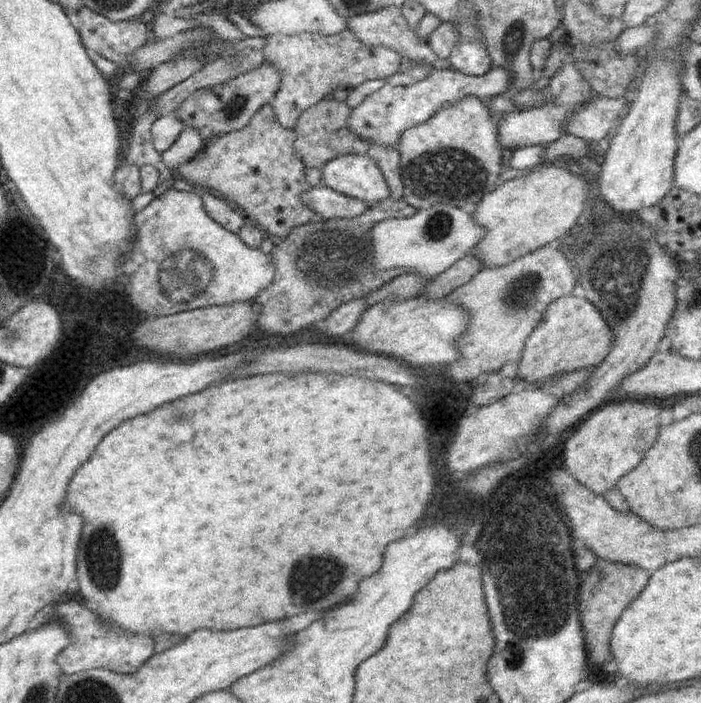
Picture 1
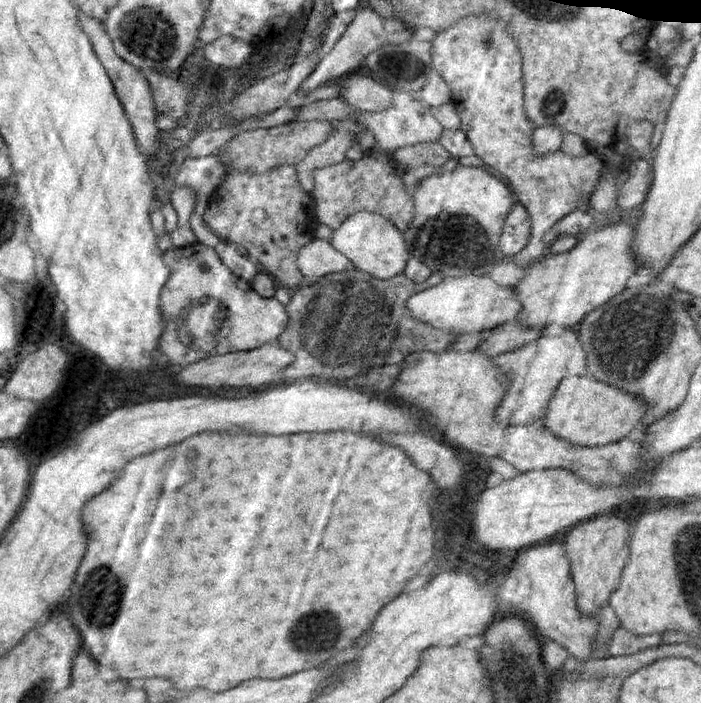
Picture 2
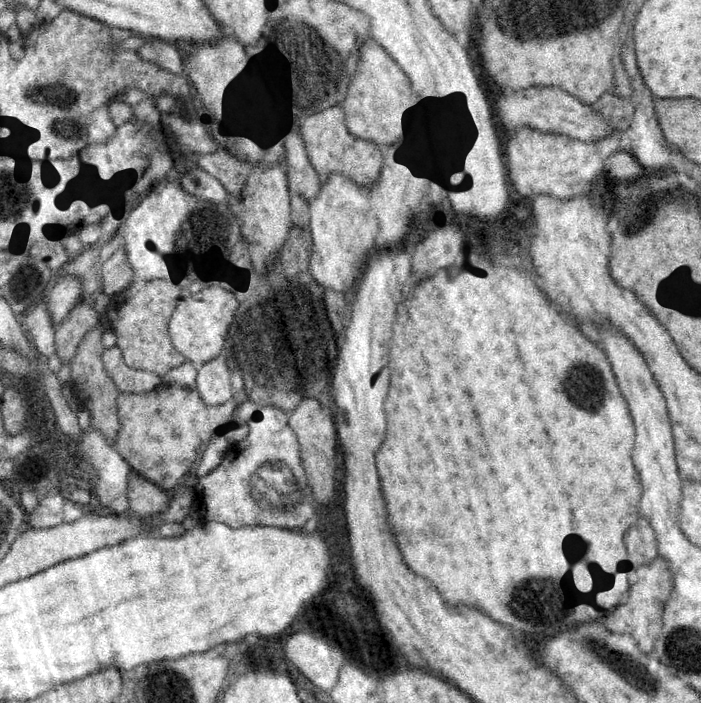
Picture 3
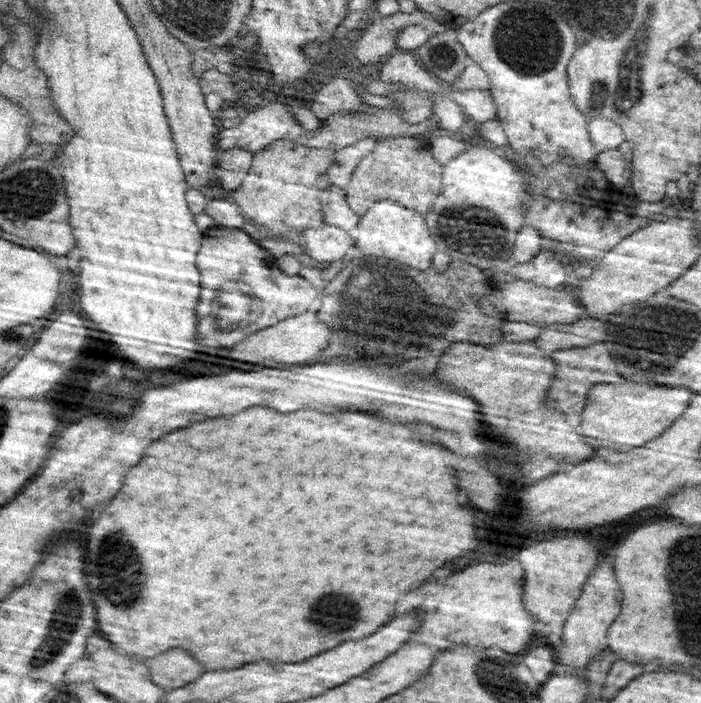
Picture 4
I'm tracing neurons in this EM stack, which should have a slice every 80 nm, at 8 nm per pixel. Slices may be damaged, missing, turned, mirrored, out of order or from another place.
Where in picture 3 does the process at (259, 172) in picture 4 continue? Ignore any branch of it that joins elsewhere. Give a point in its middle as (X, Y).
(161, 430)

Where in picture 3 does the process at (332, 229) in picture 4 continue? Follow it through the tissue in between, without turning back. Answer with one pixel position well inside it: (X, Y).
(214, 384)

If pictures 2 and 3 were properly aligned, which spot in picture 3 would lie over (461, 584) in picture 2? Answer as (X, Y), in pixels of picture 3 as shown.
(547, 248)

